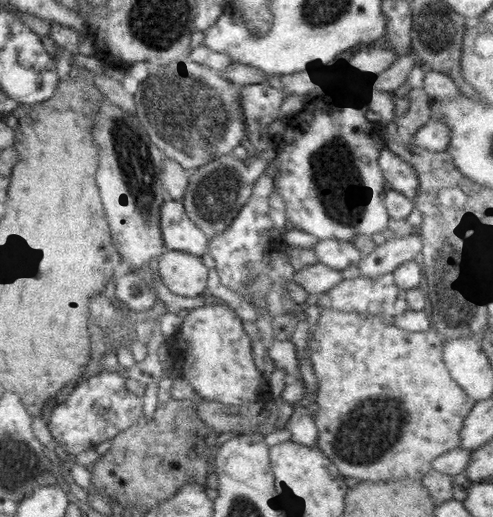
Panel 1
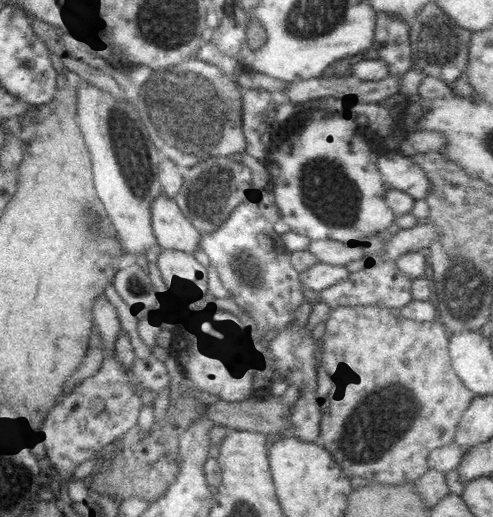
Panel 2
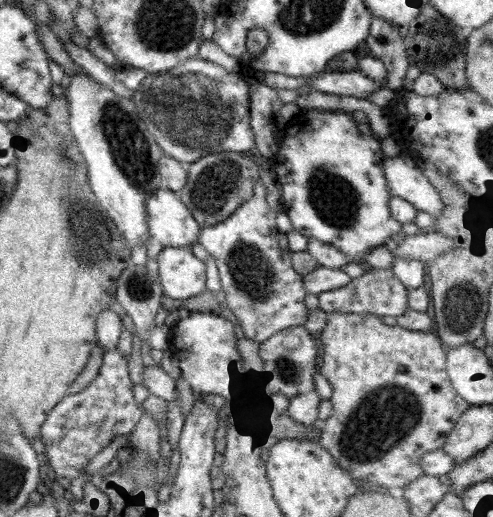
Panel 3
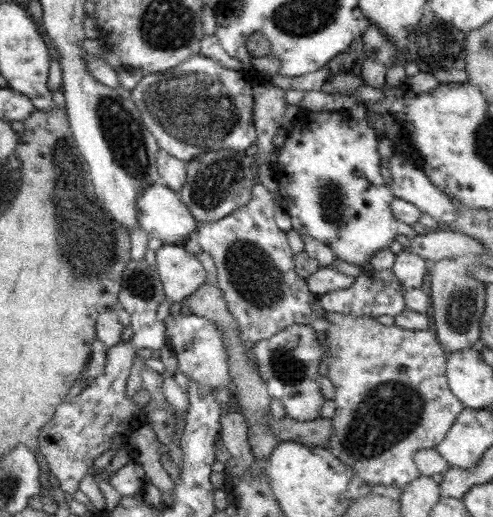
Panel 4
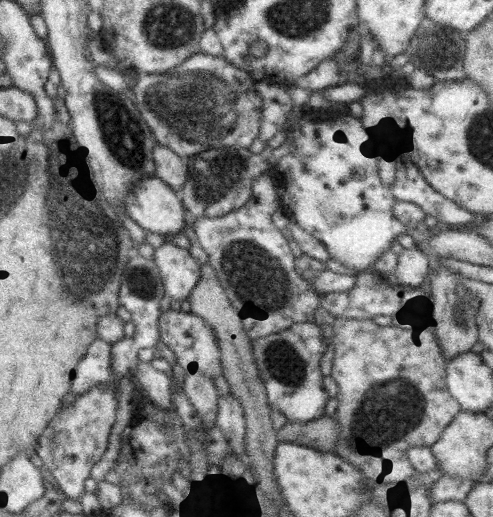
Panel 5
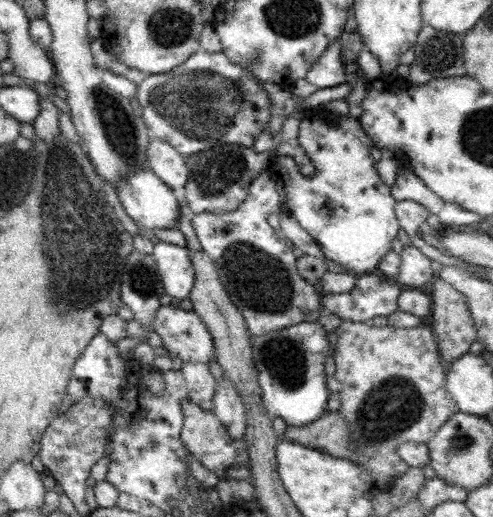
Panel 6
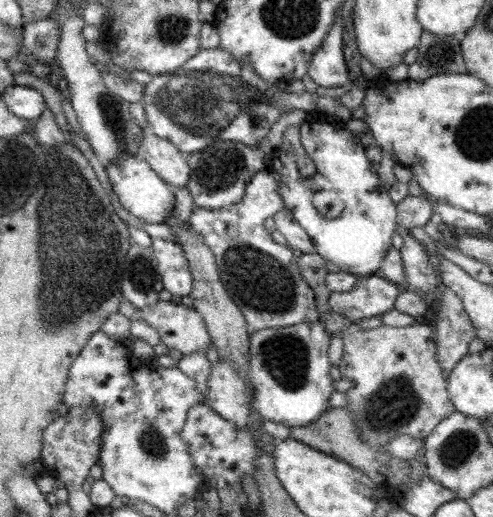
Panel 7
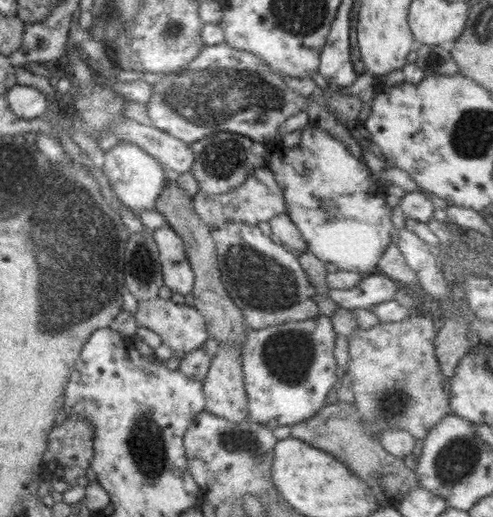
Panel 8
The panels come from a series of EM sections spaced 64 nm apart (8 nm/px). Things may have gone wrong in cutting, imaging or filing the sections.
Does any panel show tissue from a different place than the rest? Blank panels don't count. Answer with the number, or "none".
none

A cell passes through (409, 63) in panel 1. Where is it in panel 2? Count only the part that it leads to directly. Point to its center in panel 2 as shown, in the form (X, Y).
(350, 88)

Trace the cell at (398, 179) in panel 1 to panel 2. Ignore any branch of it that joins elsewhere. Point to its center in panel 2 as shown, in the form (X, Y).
(400, 174)

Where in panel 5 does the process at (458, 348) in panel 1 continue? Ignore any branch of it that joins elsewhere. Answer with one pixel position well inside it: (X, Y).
(468, 379)

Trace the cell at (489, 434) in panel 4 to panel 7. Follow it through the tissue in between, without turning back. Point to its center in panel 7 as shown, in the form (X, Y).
(458, 456)

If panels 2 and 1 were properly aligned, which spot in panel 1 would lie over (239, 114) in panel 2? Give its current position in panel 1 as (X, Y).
(244, 109)

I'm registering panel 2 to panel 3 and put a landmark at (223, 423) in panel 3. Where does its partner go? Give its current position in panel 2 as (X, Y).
(223, 420)

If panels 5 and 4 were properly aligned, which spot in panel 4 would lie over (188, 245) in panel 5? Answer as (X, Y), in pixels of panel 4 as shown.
(188, 245)

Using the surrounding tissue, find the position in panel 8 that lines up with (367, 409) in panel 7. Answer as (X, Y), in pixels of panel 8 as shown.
(366, 407)

